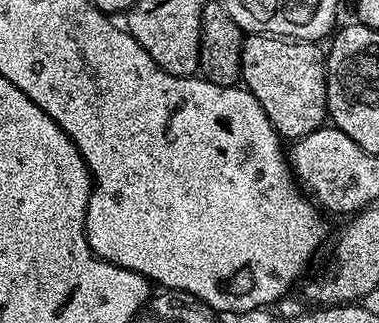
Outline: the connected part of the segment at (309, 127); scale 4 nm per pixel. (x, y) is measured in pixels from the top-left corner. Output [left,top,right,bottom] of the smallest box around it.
[241,34,327,140]

